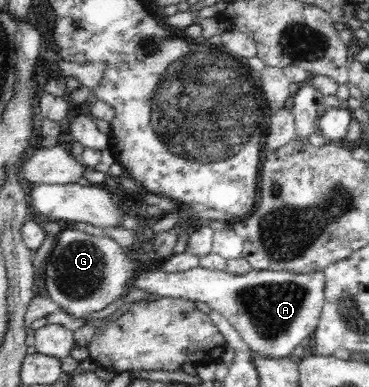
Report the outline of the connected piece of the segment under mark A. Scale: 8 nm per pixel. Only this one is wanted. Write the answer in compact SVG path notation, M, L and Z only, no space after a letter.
M199 265L196 268L188 269L188 270L178 270L178 271L168 271L164 270L161 267L157 267L157 269L147 269L145 267L145 271L141 271L141 273L137 272L136 276L133 278L133 285L131 285L131 289L137 289L137 291L145 291L145 293L153 293L153 295L159 295L160 297L174 297L174 298L183 298L189 301L202 301L203 303L207 303L212 310L218 311L223 315L227 321L239 332L241 339L249 346L249 349L259 352L260 354L269 354L272 358L289 358L291 352L305 339L305 337L309 337L311 333L316 330L318 326L318 321L320 319L320 313L322 311L322 307L324 305L325 299L325 289L326 289L326 273L323 270L312 270L311 273L291 273L288 270L248 270L247 273L244 274L232 274L227 273L222 269L212 269L211 267L204 267L203 265Z

